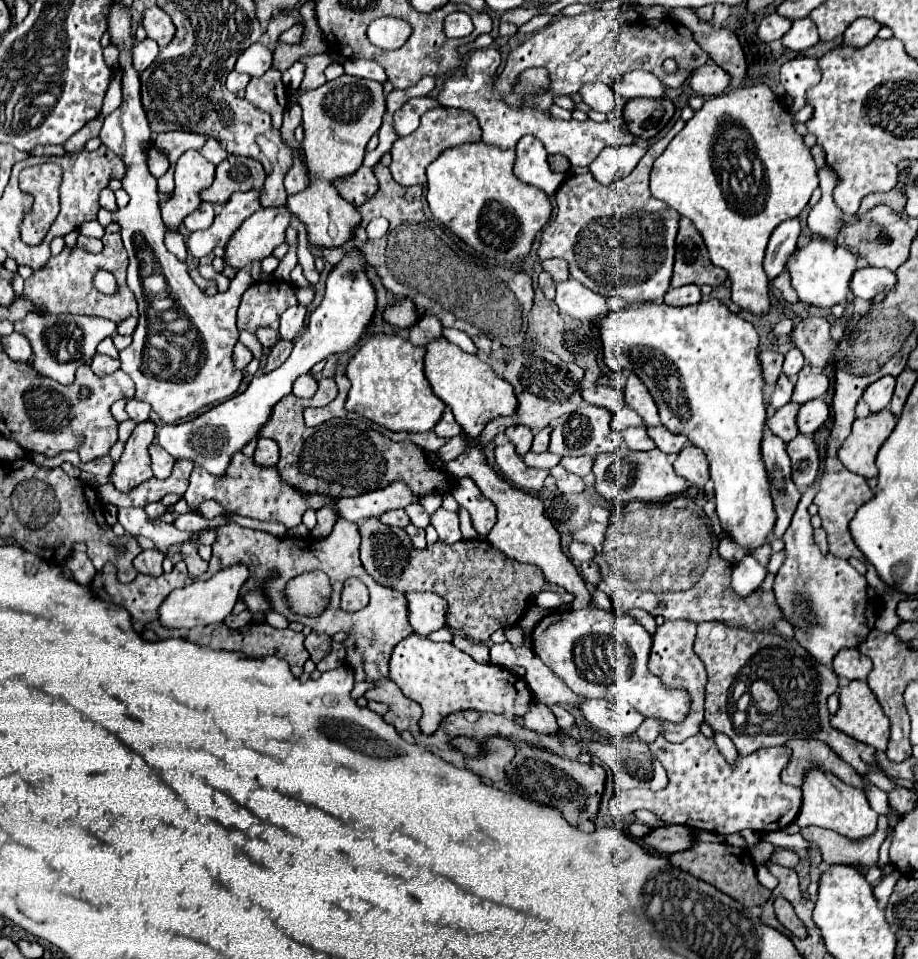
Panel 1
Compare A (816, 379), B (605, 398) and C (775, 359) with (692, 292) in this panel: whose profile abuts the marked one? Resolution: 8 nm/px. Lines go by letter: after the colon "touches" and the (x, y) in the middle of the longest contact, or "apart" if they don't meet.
A: apart
B: apart
C: apart

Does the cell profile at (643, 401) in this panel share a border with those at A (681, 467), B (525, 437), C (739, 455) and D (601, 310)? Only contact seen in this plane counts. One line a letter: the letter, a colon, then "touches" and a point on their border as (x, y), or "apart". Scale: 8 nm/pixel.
A: apart
B: apart
C: touches (650, 394)
D: apart

